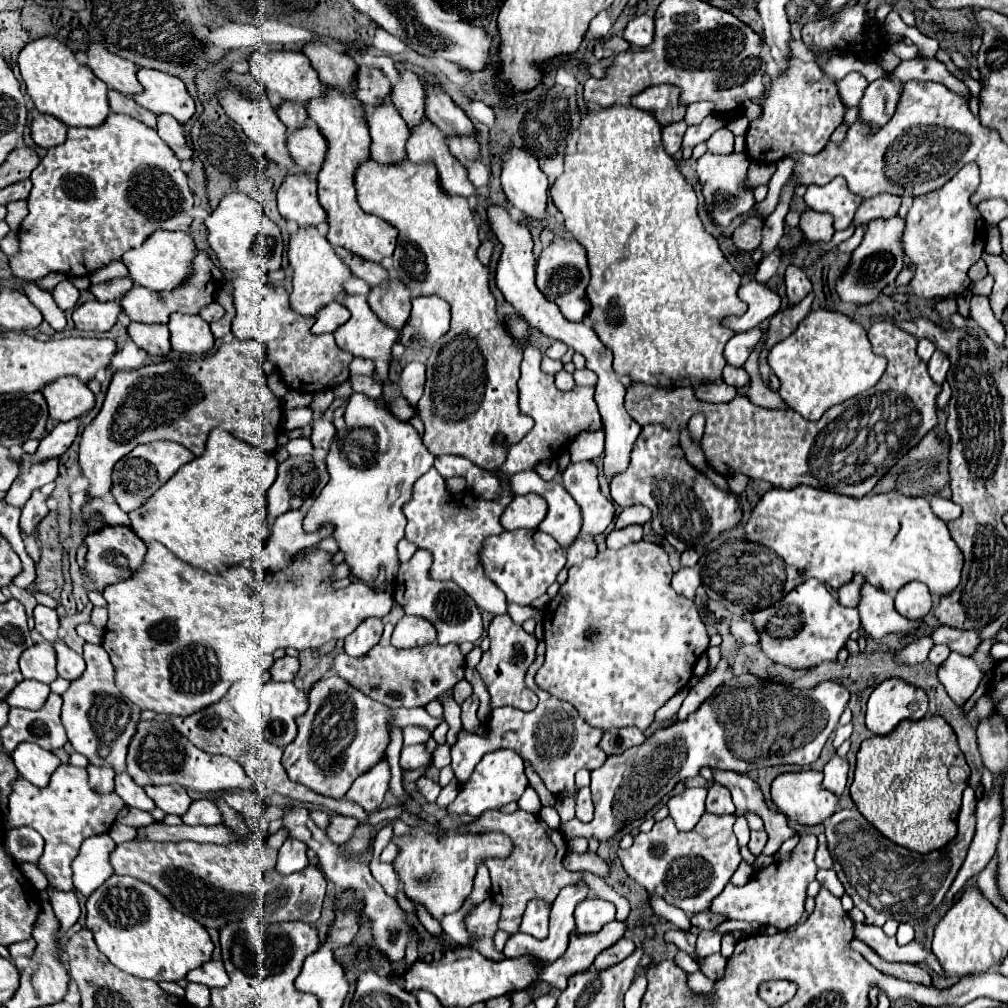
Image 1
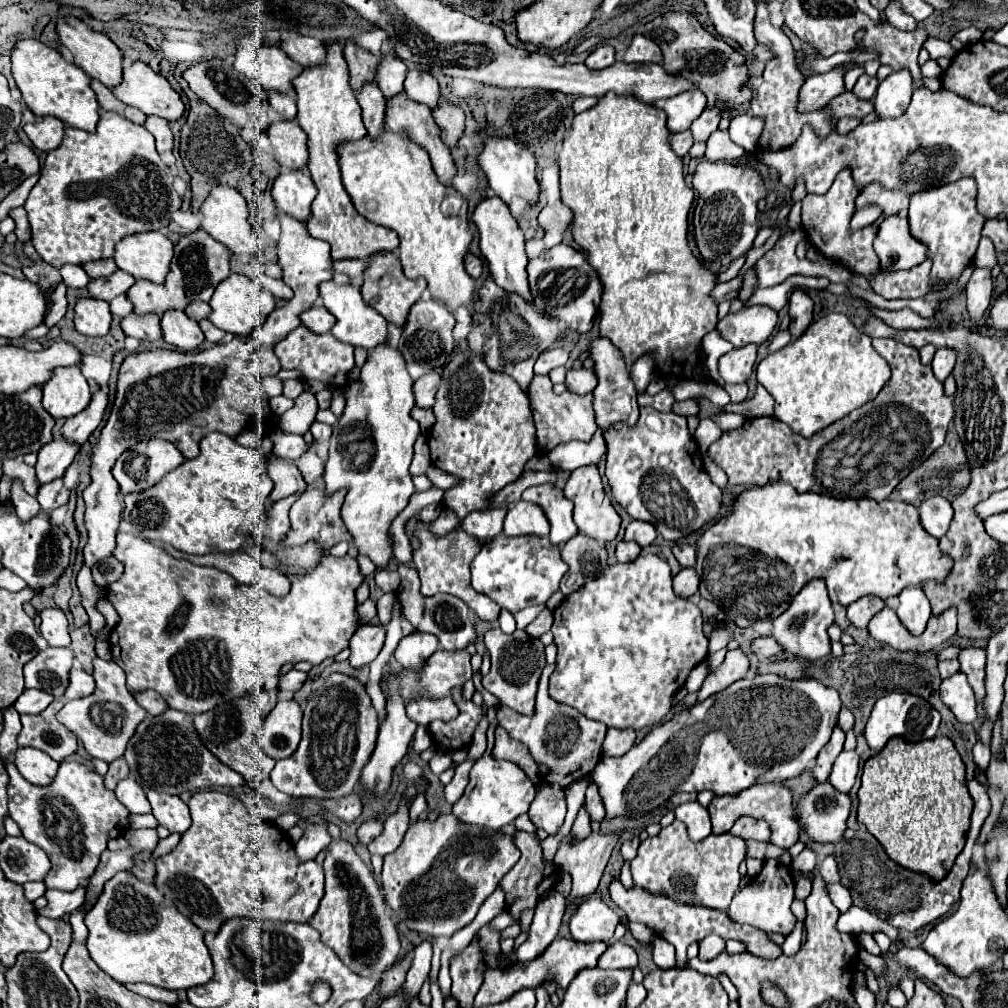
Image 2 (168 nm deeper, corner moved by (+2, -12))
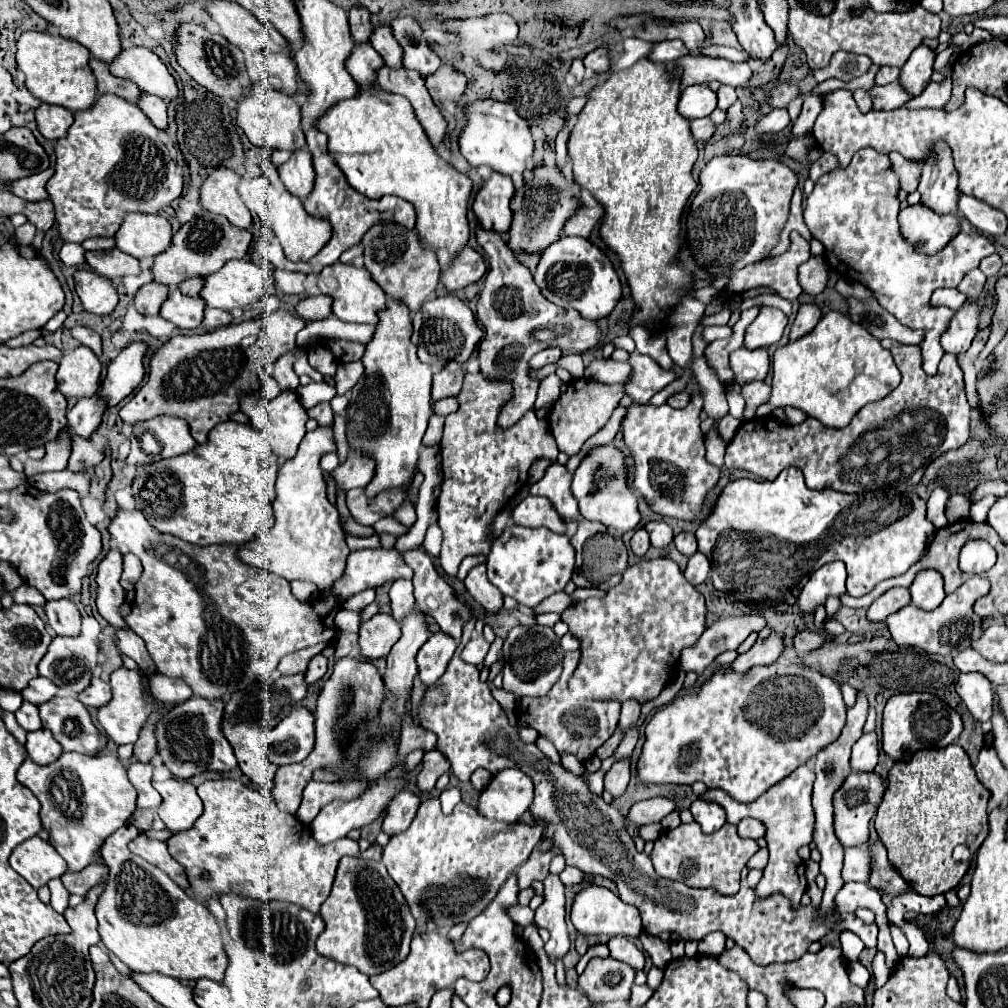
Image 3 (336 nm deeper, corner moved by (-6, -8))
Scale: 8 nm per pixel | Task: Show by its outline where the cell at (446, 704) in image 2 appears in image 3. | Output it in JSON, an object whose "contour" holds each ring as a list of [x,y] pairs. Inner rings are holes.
{"contour":[[[436,632],[430,636],[430,640],[420,648],[416,656],[418,676],[424,682],[424,686],[434,686],[438,682],[454,650],[456,650],[456,642],[452,636],[446,636],[444,632]]]}

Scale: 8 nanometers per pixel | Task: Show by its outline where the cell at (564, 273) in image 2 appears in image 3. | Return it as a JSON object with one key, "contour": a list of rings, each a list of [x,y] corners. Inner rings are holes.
{"contour":[[[560,238],[540,256],[540,264],[534,272],[534,282],[542,294],[560,308],[574,308],[588,320],[600,320],[608,316],[620,300],[620,278],[610,258],[588,238]]]}

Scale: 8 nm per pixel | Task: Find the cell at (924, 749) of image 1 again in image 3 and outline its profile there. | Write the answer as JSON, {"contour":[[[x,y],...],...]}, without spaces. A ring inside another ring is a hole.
{"contour":[[[950,744],[938,750],[920,750],[912,756],[910,762],[902,760],[894,764],[888,774],[888,788],[876,812],[874,826],[882,844],[888,850],[890,864],[900,872],[900,876],[906,878],[912,890],[922,896],[936,896],[946,894],[960,884],[962,876],[970,868],[970,862],[956,862],[952,858],[952,852],[958,844],[966,844],[970,836],[974,836],[974,842],[970,844],[972,852],[980,848],[980,844],[988,836],[988,800],[990,790],[980,784],[966,752],[958,744]]]}

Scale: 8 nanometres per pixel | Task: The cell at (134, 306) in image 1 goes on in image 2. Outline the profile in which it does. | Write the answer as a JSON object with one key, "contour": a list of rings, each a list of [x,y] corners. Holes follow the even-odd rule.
{"contour":[[[196,230],[192,234],[186,234],[180,238],[180,242],[174,246],[174,258],[170,264],[170,274],[166,284],[152,284],[148,280],[138,280],[126,296],[134,304],[134,314],[150,314],[154,312],[156,316],[162,316],[166,310],[186,310],[186,304],[194,300],[208,302],[210,296],[214,294],[214,288],[230,276],[230,252],[216,240],[212,240],[204,230]]]}

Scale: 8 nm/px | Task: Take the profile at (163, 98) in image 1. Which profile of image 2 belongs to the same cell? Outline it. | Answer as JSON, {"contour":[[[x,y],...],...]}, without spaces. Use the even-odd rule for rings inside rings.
{"contour":[[[142,62],[126,64],[124,82],[112,92],[120,102],[142,110],[146,116],[160,116],[168,122],[182,118],[186,110],[170,82]]]}

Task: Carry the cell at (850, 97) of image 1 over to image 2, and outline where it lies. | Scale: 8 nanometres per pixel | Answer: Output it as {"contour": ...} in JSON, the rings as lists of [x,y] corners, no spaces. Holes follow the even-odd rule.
{"contour":[[[862,74],[852,88],[852,94],[858,96],[860,100],[872,100],[874,94],[876,94],[876,88],[878,88],[878,80],[872,78],[872,76]]]}

